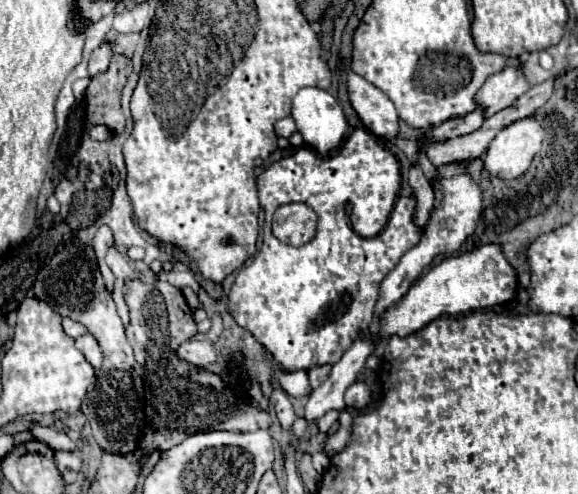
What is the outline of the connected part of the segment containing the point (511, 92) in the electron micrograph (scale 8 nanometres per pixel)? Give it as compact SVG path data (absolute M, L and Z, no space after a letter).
M515 60L513 66L507 66L495 76L489 76L475 94L475 102L479 108L483 108L483 116L493 116L495 112L509 108L519 96L523 96L531 86L527 84L523 72L521 72L521 62Z

